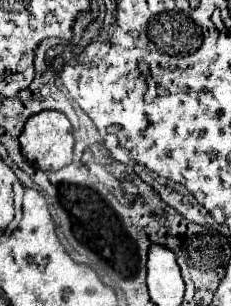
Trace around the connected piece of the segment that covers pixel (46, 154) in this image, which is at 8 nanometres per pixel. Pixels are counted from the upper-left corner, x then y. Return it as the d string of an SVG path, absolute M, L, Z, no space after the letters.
M44 110L40 114L30 116L18 140L20 140L20 152L24 154L24 158L38 170L56 172L72 162L72 148L74 148L72 126L62 112Z

